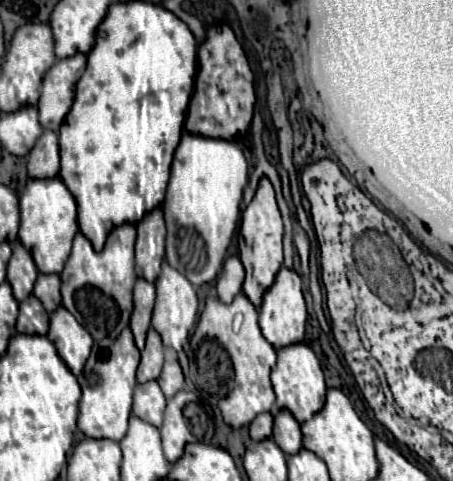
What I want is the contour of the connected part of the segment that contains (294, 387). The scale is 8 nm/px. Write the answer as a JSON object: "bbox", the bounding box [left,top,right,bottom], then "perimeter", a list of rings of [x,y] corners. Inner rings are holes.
{"bbox":[271,343,327,423],"perimeter":[[[295,343],[291,347],[283,347],[277,351],[277,365],[271,371],[271,383],[277,395],[277,409],[287,409],[299,423],[311,419],[325,405],[327,387],[323,369],[315,353],[305,343]]]}

